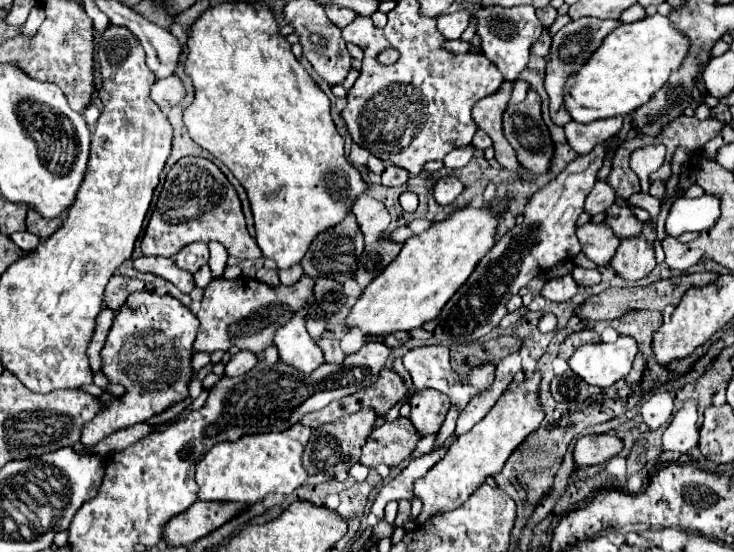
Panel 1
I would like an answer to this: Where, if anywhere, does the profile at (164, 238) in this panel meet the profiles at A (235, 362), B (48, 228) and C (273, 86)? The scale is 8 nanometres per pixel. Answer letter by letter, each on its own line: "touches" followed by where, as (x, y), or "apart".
A: apart
B: apart
C: touches (258, 246)

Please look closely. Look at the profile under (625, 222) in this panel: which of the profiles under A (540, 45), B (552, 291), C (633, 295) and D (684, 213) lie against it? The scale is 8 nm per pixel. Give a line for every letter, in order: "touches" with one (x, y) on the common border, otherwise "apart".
A: apart
B: apart
C: apart
D: apart

